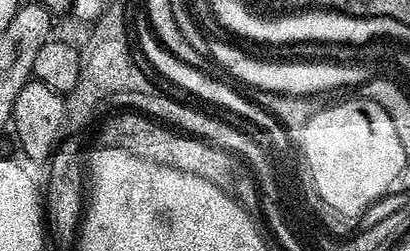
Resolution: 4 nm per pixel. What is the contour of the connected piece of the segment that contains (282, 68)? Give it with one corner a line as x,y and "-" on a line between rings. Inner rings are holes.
194,39
192,44
205,56
210,57
215,63
226,68
232,77
241,80
248,87
265,90
275,94
287,94
289,96
317,96
319,92
333,90
343,86
356,86
374,79
374,74
368,63
346,62
335,64
330,60
318,60
315,63
269,63
267,60
245,54
241,49
221,40
201,41

